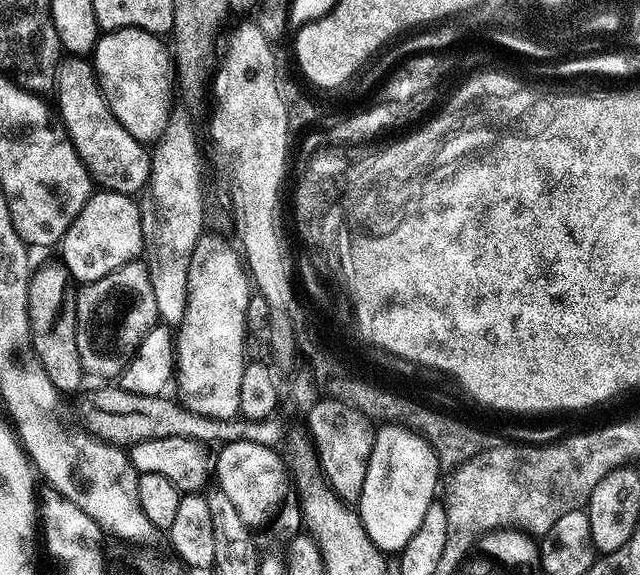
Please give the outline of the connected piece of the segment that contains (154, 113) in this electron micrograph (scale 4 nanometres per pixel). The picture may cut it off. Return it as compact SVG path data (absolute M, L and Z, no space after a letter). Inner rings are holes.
M123 28L102 33L91 55L97 83L119 124L135 136L135 140L152 144L167 128L169 107L175 92L175 76L171 71L171 54L158 35L139 28Z

